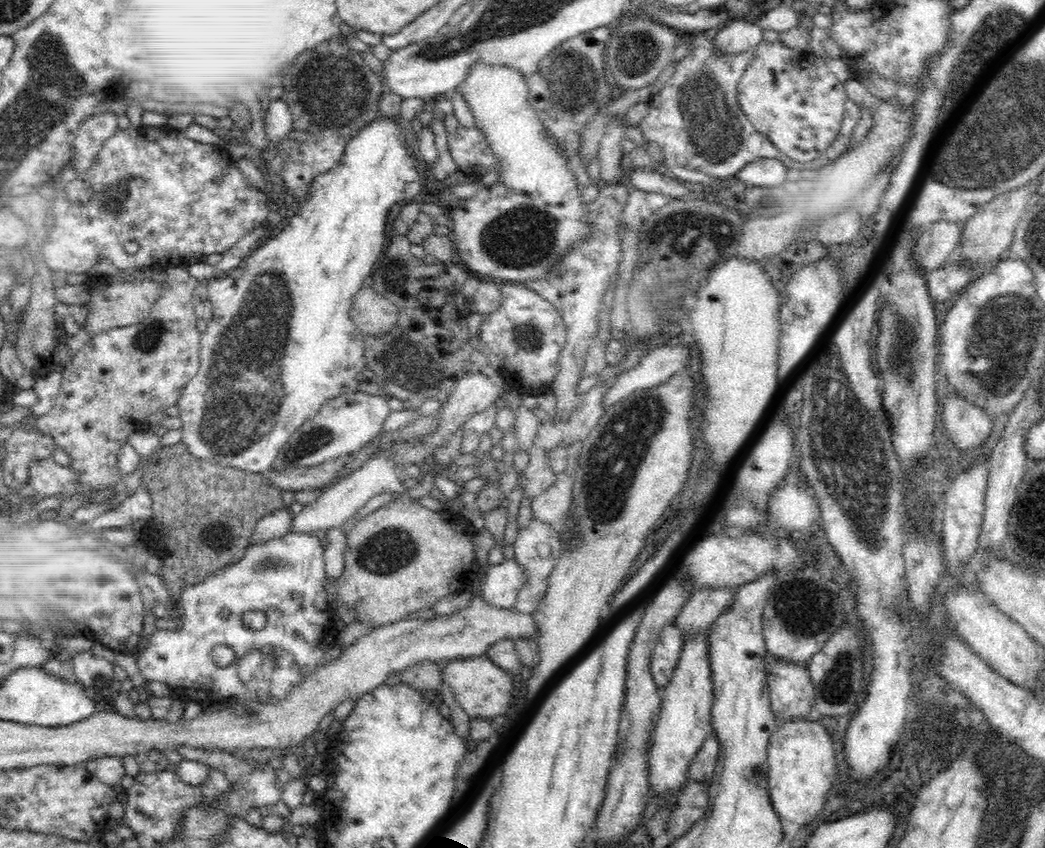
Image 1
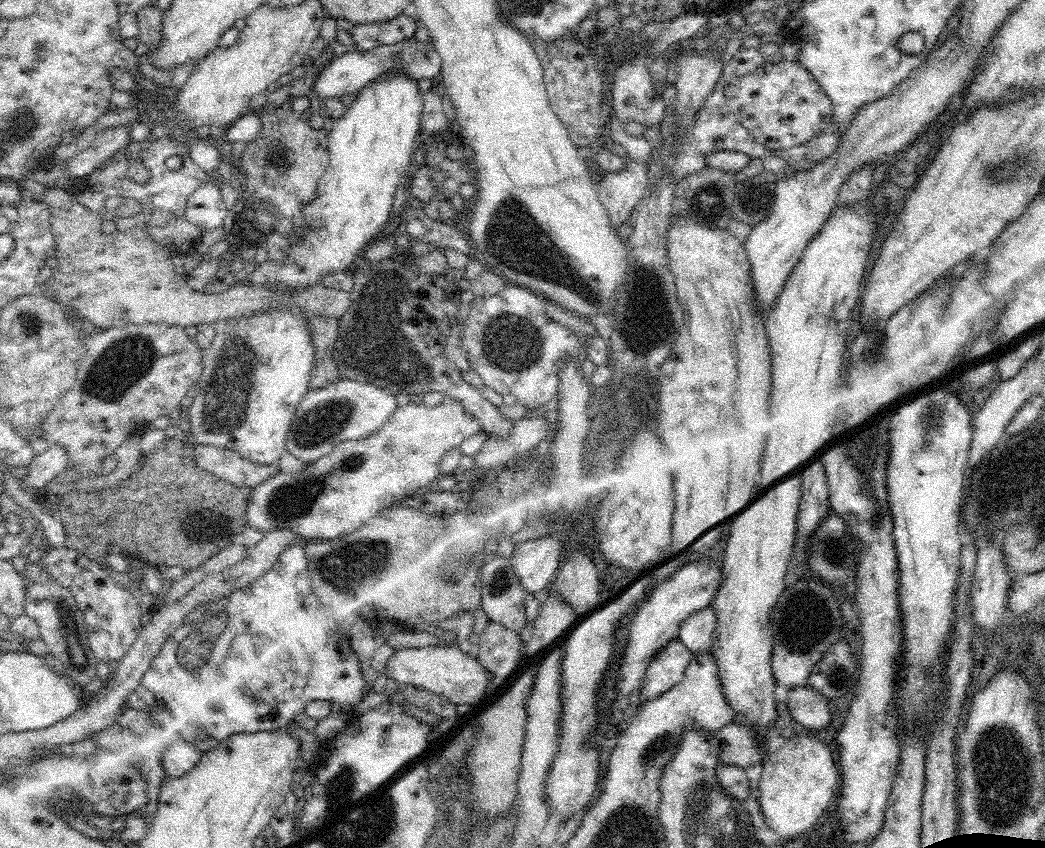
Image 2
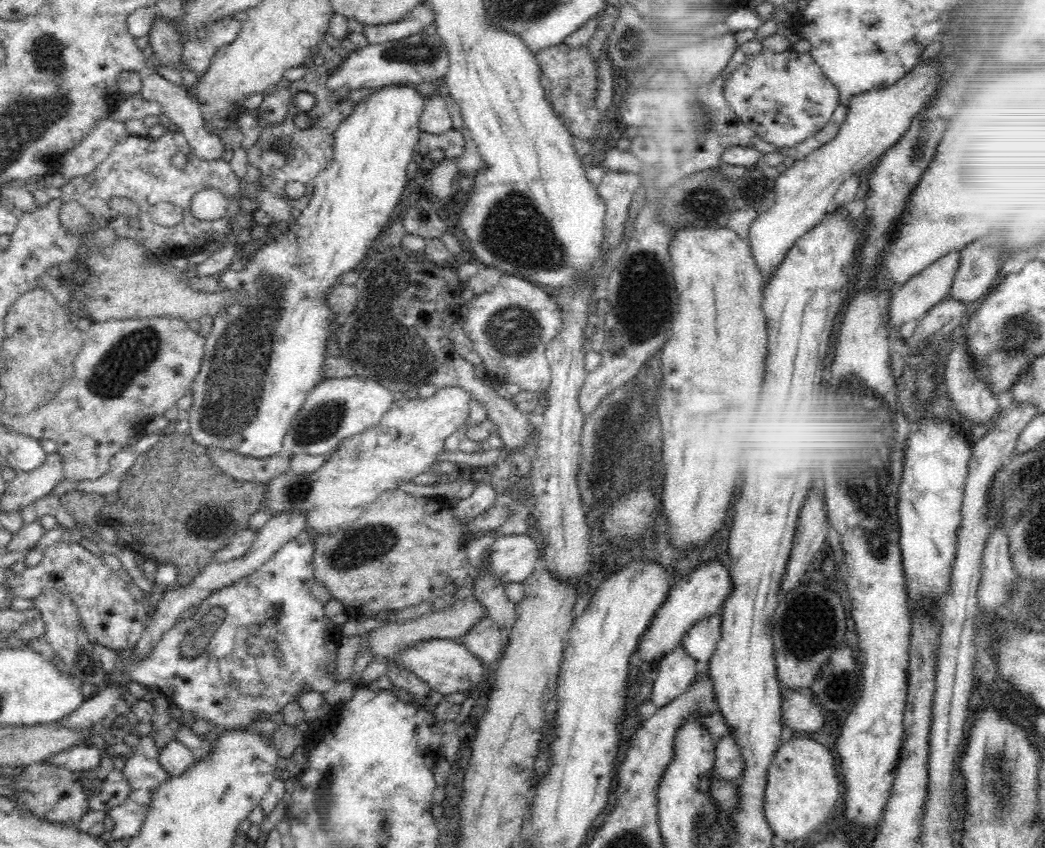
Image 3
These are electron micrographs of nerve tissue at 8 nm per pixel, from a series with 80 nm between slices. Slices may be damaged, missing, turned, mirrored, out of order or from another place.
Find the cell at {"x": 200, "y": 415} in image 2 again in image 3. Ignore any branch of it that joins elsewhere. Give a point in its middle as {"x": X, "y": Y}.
{"x": 261, "y": 360}

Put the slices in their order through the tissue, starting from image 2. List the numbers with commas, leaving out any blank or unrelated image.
2, 3, 1

